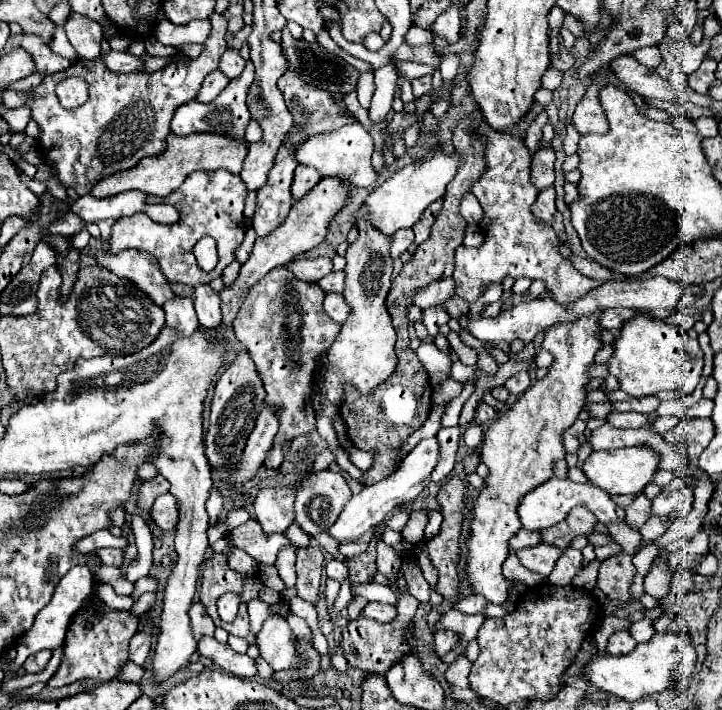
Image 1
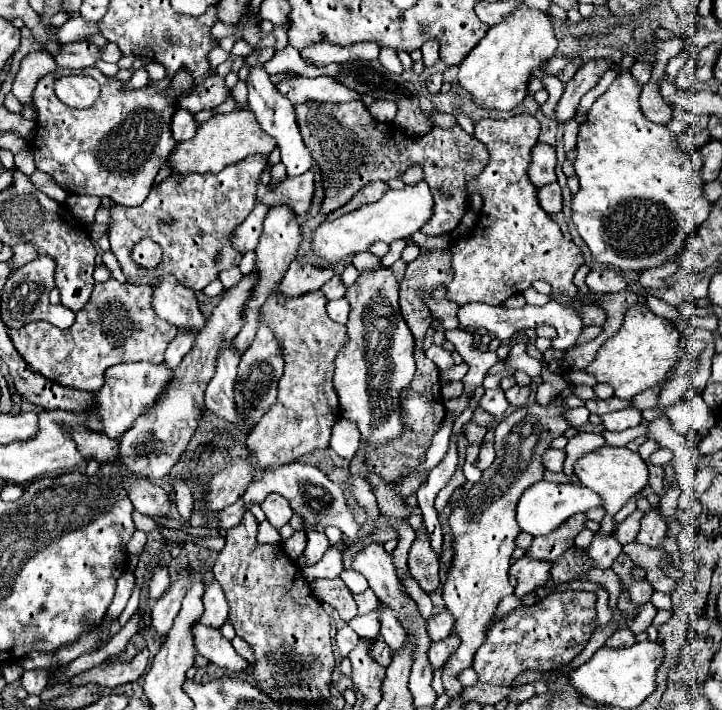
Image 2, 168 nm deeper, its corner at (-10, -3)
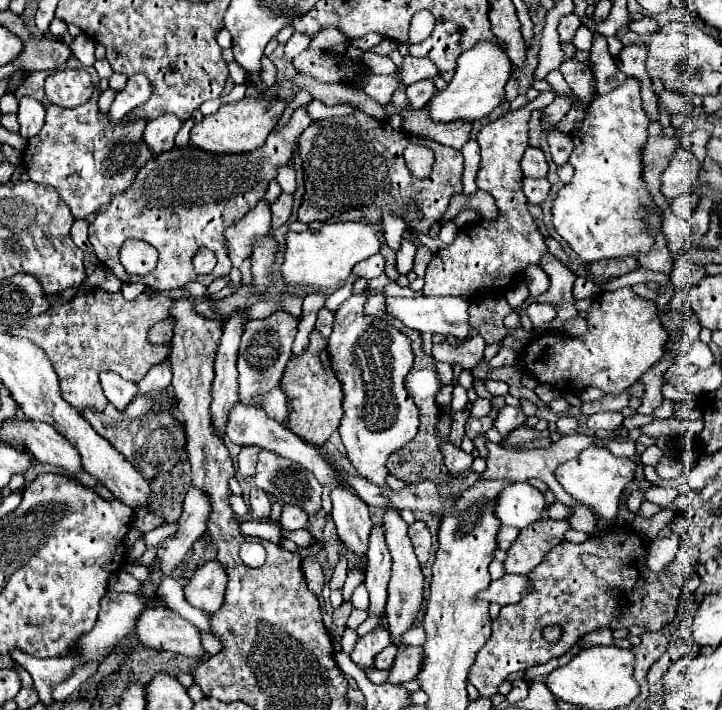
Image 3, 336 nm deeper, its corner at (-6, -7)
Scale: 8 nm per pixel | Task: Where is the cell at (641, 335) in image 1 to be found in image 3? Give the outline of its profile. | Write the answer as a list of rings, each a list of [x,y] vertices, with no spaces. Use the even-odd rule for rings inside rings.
[[[632,287],[604,291],[592,301],[586,321],[590,329],[584,337],[542,333],[532,341],[524,351],[526,369],[538,381],[564,393],[580,391],[582,387],[598,387],[608,395],[620,395],[652,369],[666,351],[668,333],[660,325],[656,303],[642,299],[632,291]]]

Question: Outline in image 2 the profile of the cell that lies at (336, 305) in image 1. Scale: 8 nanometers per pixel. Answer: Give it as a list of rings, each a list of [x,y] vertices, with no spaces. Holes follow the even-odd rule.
[[[336,299],[336,301],[328,301],[326,303],[326,313],[332,321],[340,323],[340,325],[346,325],[348,321],[348,311],[350,311],[350,305],[346,299]]]

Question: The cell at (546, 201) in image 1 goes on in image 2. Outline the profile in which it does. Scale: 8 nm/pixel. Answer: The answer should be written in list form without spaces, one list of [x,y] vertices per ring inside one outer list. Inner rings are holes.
[[[548,183],[544,187],[538,187],[536,193],[538,193],[538,203],[546,213],[562,211],[562,195],[558,183]]]

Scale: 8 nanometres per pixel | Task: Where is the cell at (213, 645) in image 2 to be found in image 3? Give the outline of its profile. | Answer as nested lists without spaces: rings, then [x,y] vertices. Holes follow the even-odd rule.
[[[148,607],[142,611],[138,625],[138,641],[158,651],[172,651],[194,659],[204,659],[200,631],[188,619],[162,607]]]

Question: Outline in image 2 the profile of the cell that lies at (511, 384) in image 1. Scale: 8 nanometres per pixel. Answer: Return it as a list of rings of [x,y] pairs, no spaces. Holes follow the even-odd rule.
[[[514,385],[514,387],[510,387],[506,391],[506,399],[514,407],[524,407],[528,403],[528,395],[530,395],[530,387],[518,387],[518,385]]]

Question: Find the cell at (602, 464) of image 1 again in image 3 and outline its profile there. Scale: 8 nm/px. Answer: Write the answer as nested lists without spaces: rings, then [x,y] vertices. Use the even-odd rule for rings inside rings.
[[[588,447],[578,457],[562,463],[554,475],[566,489],[566,493],[570,493],[574,499],[594,507],[604,519],[616,519],[620,495],[626,489],[626,485],[634,481],[634,469],[636,463],[626,457],[614,457],[604,447]]]

